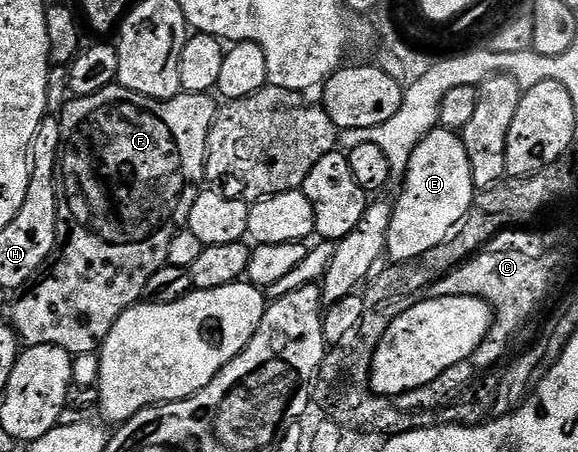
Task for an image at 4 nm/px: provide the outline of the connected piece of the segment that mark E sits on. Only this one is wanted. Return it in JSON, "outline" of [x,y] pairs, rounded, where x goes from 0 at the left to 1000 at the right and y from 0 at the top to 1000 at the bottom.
{"outline":[[[768,285],[739,294],[739,303],[718,321],[718,338],[711,338],[711,356],[692,414],[694,434],[680,449],[666,553],[682,584],[694,586],[704,573],[701,555],[715,546],[716,566],[721,569],[739,560],[775,531],[787,504],[803,493],[806,476],[820,465],[815,356],[808,356],[808,330],[801,330],[796,296]]]}

